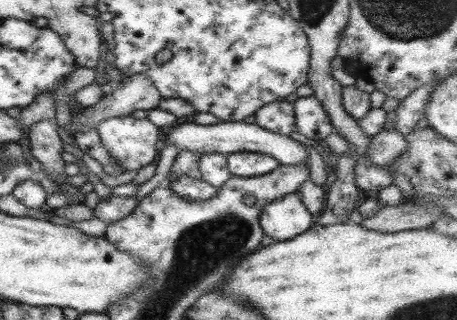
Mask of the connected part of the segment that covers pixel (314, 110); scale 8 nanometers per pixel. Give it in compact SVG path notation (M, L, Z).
M311 95L297 98L292 106L295 129L303 137L322 143L323 139L332 132L333 127L329 118L316 97Z

